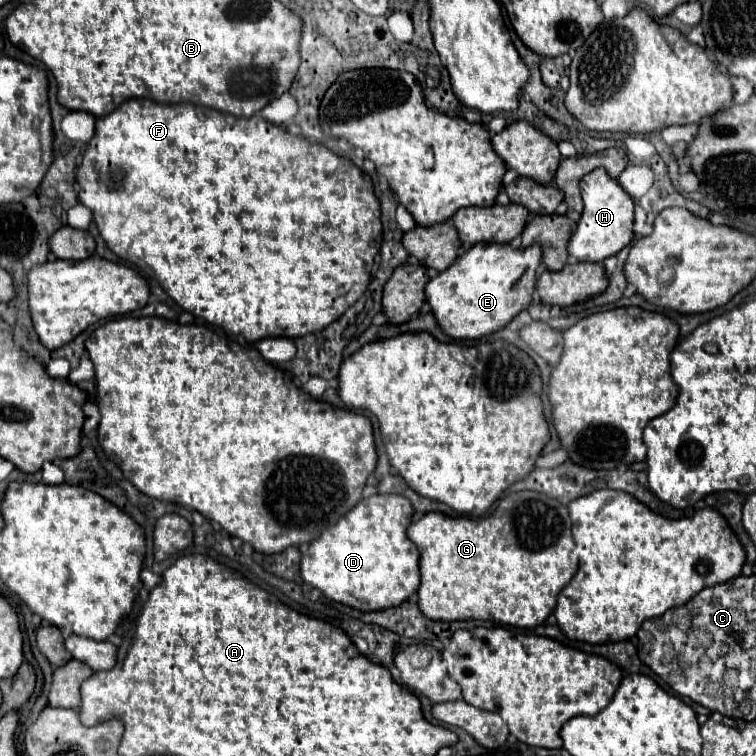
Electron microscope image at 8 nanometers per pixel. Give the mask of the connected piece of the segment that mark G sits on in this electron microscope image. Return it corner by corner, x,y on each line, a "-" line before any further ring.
511,492
505,498
501,498
501,502
493,510
493,514
483,516
483,518
449,518
449,516
443,516
437,512
429,512
421,520
413,522
407,528
407,536
419,548
419,554
421,554
421,560
419,560
421,584
417,590
417,606
419,606
419,610
423,610
423,614
427,614
427,618
443,620
443,622
477,618
477,620
493,620
497,624
509,624
509,626
517,626
517,628
535,628
535,626
543,624
547,620
547,616
553,612
557,594
569,584
569,580
577,572
577,562
579,562
577,552
575,552
575,542
571,536
571,518
569,518
567,508
541,492

